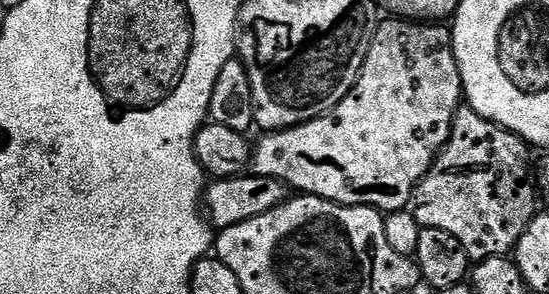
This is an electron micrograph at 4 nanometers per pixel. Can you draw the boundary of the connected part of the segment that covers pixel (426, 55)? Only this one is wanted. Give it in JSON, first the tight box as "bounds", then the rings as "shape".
{"bounds":[252,19,464,214],"shape":[[[386,19],[378,26],[378,30],[372,35],[372,43],[368,47],[368,55],[364,59],[364,67],[348,95],[339,105],[332,107],[324,115],[316,119],[306,121],[303,125],[297,125],[291,129],[279,129],[267,132],[259,139],[258,145],[252,149],[252,169],[254,173],[259,173],[272,179],[280,179],[291,190],[302,195],[312,197],[323,197],[329,201],[335,201],[341,205],[369,205],[383,214],[397,213],[405,210],[411,204],[414,196],[414,189],[421,183],[426,172],[430,170],[430,164],[434,158],[446,145],[450,138],[454,115],[458,112],[464,101],[462,92],[462,68],[458,66],[458,60],[454,54],[454,39],[449,28],[446,29],[442,23],[423,23],[418,19]]]}

